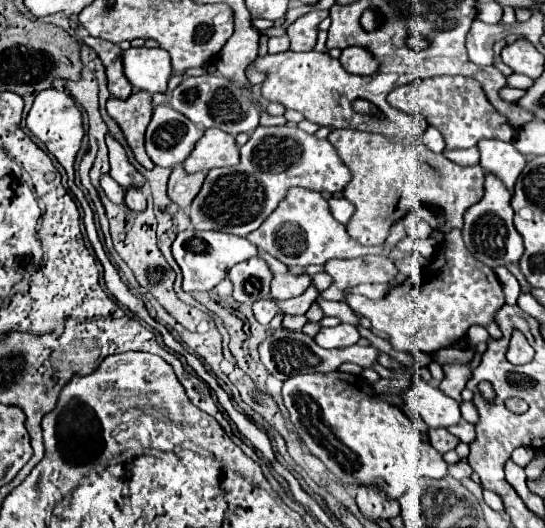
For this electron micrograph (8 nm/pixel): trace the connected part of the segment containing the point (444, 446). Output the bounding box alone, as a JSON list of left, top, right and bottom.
[428,428,458,452]

